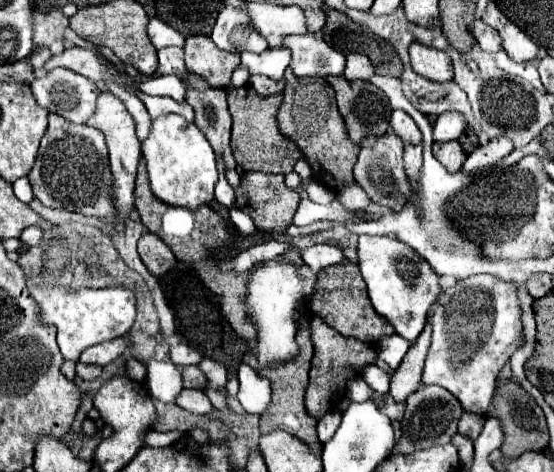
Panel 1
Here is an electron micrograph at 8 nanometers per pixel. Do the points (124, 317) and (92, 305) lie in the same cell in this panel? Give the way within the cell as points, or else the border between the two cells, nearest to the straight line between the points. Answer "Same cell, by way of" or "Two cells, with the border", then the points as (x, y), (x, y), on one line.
Same cell, by way of (106, 306)

